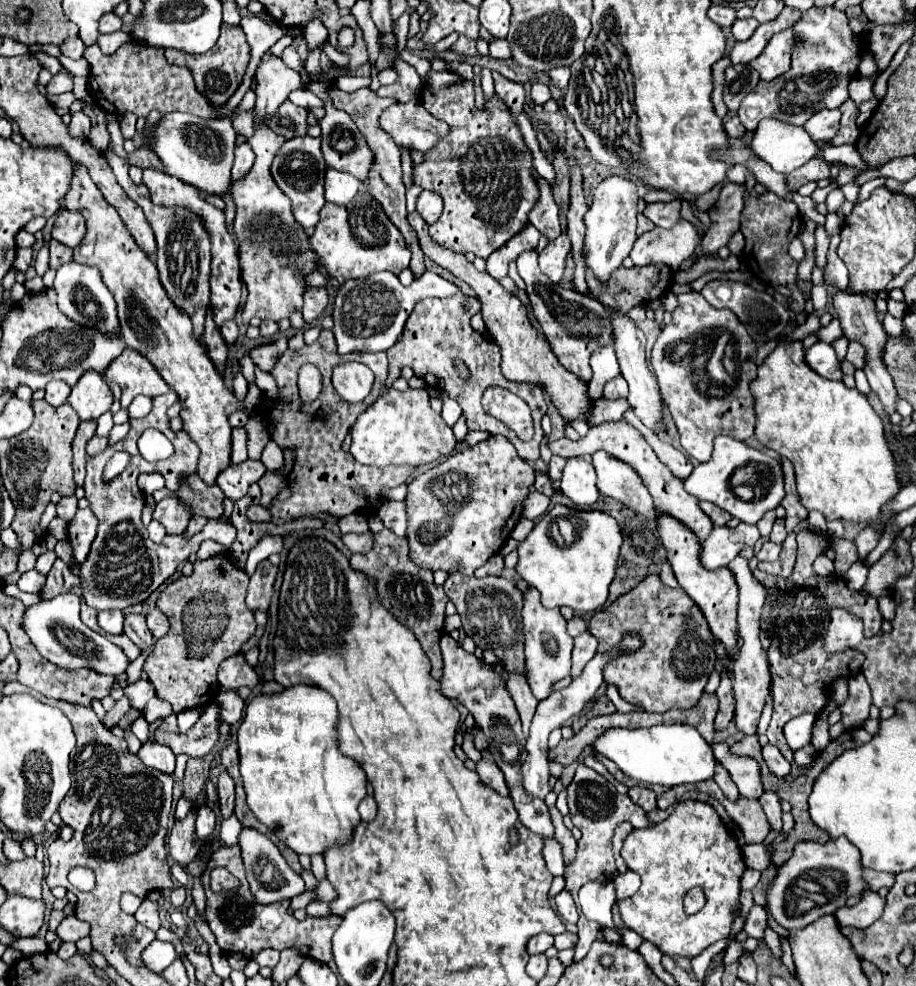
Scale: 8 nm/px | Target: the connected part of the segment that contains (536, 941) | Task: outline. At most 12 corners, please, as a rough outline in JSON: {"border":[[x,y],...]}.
{"border":[[538,933],[528,941],[530,955],[544,953],[552,947],[550,933]]}

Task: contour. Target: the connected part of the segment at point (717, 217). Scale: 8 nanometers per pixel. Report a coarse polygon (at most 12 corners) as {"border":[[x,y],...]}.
{"border":[[722,185],[702,249],[714,253],[740,229],[744,185]]}

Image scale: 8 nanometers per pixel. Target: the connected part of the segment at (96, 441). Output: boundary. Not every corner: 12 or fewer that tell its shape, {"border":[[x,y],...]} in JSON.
{"border":[[94,435],[86,445],[88,455],[98,455],[108,447],[108,439]]}

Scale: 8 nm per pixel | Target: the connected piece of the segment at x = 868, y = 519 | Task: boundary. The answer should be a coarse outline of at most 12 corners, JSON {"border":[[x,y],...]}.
{"border":[[780,343],[756,437],[808,511],[884,535],[894,455],[864,395]]}

